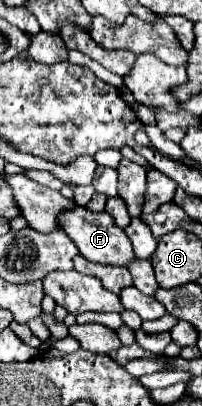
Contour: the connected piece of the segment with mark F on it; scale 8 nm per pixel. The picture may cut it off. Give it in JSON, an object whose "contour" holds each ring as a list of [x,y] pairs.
{"contour":[[[76,206],[72,210],[66,210],[60,214],[60,230],[66,232],[74,244],[78,246],[80,254],[86,260],[98,262],[98,264],[116,264],[116,266],[126,266],[132,258],[132,244],[126,238],[126,234],[114,224],[114,218],[108,212],[90,212],[88,208]]]}

